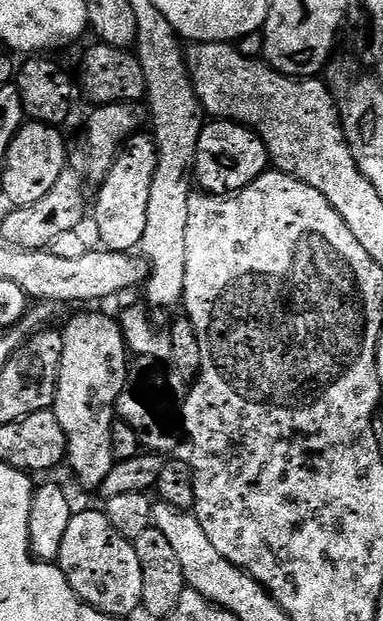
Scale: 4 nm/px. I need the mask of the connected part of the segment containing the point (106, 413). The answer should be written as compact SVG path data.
M77 314L63 326L63 360L59 368L57 395L52 404L52 412L63 428L67 438L67 466L73 469L77 482L91 492L103 484L111 472L115 459L111 452L111 428L115 421L117 397L127 390L127 349L118 319L105 314Z

